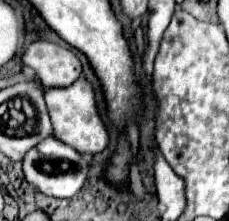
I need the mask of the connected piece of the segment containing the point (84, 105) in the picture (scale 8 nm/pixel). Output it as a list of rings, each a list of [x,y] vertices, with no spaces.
[[[78,78],[68,88],[46,88],[44,100],[48,104],[48,112],[54,126],[54,136],[64,144],[72,146],[80,154],[98,154],[110,144],[110,134],[106,124],[100,118],[98,104],[94,100],[94,88],[86,78]]]

